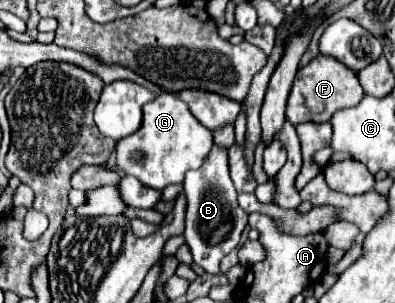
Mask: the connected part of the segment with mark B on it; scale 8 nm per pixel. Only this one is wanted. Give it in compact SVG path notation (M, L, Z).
M214 142L204 164L198 170L186 172L184 194L188 200L184 238L192 250L194 264L202 266L210 274L218 274L220 260L238 246L240 234L248 224L248 214L238 204L238 192L228 172L228 150L224 146Z

